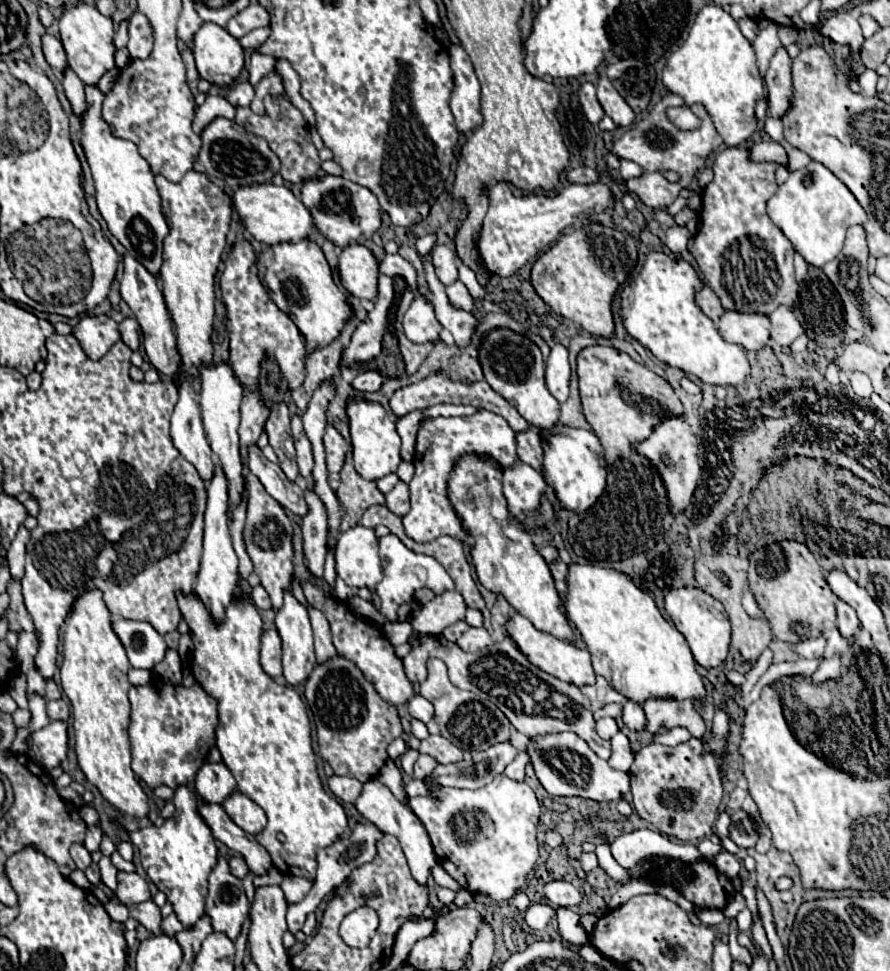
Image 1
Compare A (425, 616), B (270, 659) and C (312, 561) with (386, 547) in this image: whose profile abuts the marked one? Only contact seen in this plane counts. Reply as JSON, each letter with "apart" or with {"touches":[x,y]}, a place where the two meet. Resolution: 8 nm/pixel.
{"A":{"touches":[445,591]},"B":"apart","C":"apart"}

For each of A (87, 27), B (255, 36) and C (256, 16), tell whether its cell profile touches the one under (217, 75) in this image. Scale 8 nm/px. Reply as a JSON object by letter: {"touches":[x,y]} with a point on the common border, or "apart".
{"A":"apart","B":{"touches":[242,46]},"C":{"touches":[231,34]}}

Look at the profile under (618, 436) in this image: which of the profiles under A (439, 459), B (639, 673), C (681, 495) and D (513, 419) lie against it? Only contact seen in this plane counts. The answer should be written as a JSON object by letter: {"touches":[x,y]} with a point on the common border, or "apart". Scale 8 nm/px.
{"A":"apart","B":{"touches":[599,562]},"C":{"touches":[652,462]},"D":"apart"}

